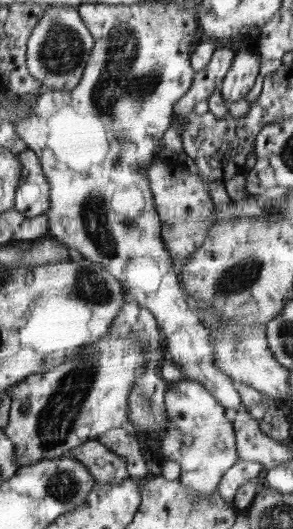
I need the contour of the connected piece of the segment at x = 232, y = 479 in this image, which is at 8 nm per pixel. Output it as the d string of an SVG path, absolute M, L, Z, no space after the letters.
M240 459L228 473L222 476L219 483L219 493L235 509L235 512L241 513L233 502L237 489L249 481L257 482L263 478L264 473L261 463L254 460Z

